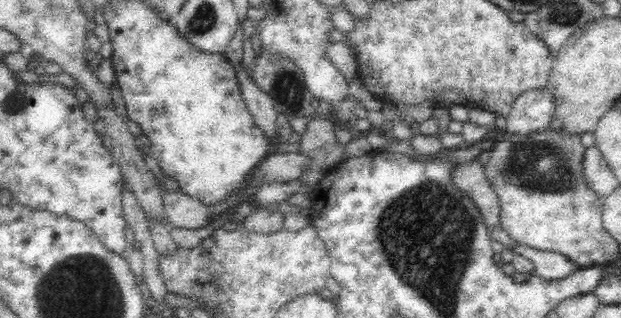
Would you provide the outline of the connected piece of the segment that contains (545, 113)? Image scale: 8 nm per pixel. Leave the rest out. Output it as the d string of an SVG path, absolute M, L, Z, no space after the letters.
M547 86L526 89L513 100L506 115L506 131L509 133L533 133L549 129L555 109L555 100Z

